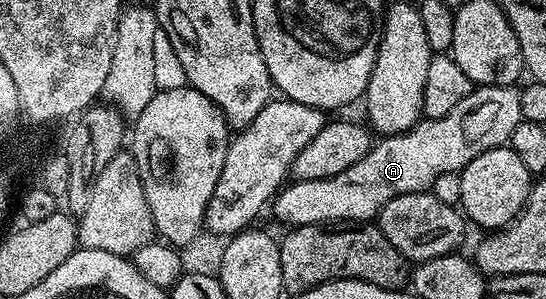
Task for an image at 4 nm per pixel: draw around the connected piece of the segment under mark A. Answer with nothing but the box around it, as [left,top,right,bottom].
[273,85,522,227]

